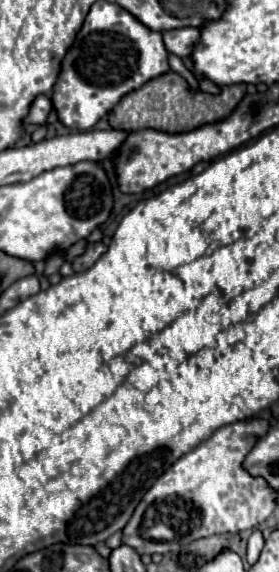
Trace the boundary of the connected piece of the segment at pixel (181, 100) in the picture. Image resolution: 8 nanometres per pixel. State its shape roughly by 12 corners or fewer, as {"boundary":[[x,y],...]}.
{"boundary":[[167,72],[125,94],[113,130],[191,132],[225,120],[245,84],[217,96]]}

